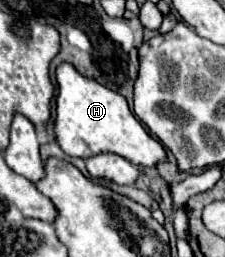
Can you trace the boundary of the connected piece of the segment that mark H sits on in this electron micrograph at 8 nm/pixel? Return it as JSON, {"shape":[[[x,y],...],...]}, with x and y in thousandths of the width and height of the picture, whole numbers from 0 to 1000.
{"shape":[[[280,241],[253,265],[253,451],[244,451],[244,529],[253,560],[289,599],[387,623],[431,591],[502,591],[582,638],[618,646],[698,646],[742,623],[742,599],[707,545],[689,545],[653,498],[591,451],[564,389],[449,335],[413,304],[360,296],[316,249]]]}

